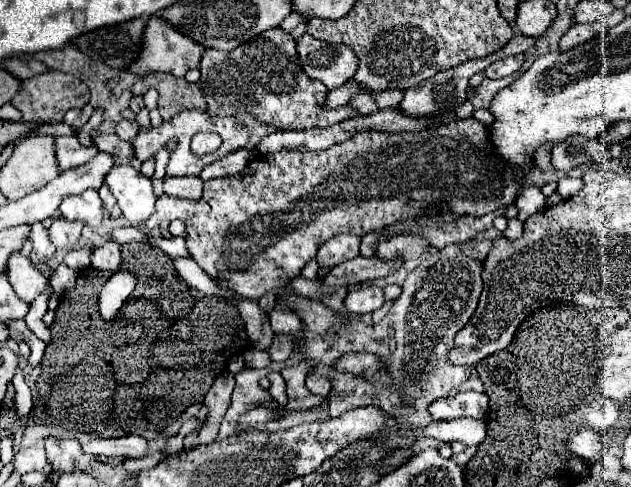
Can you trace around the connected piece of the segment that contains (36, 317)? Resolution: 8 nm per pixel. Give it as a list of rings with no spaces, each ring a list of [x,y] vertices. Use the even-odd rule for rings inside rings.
[[[47,290],[47,294],[41,294],[39,298],[35,298],[35,304],[31,304],[29,314],[25,316],[27,328],[31,328],[31,330],[37,334],[37,338],[41,338],[45,344],[51,342],[51,332],[49,332],[49,328],[43,324],[43,314],[47,312],[49,294],[51,294],[51,292]]]

